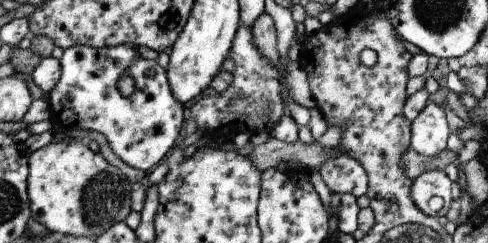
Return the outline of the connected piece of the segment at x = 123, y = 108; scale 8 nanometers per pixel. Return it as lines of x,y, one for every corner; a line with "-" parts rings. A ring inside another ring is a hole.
74,45
62,49
59,65
61,75
55,87
45,96
49,103
51,125
57,129
70,130
77,135
89,130
96,131
105,137
109,149
134,169
141,169
149,173
157,164
161,163
175,146
175,141
182,135
187,108
182,106
171,95
171,89
166,78
166,69
161,68
157,61
139,57
131,45
117,45
117,47
92,48
91,46
-
123,73
129,73
134,81
134,92
128,97
122,97
117,87
117,81

